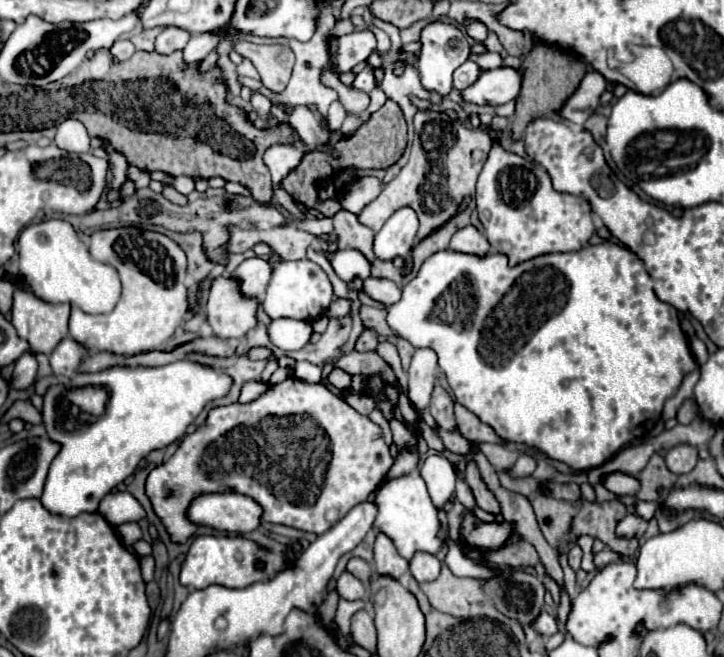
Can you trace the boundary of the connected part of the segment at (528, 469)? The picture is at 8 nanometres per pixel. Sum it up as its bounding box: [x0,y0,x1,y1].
[511,454,537,476]

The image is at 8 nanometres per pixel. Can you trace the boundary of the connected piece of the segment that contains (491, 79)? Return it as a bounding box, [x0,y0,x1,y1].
[463,66,523,106]

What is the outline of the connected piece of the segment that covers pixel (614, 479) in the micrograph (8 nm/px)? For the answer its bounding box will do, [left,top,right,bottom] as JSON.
[603,472,639,496]

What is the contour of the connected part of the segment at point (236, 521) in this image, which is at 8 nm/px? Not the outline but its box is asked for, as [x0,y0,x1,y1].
[187,492,263,534]

